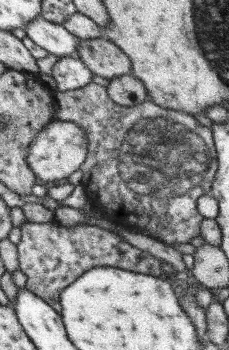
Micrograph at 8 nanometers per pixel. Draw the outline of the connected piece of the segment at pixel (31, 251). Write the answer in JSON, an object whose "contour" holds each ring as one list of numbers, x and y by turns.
{"contour":[[26,221,20,227,20,239,16,245,17,267,25,274,24,289,43,299,59,314,59,293,83,272,101,267,117,267,135,273,147,273,148,276,163,275,163,261,153,257,146,251,141,251,117,234,92,225,75,225,61,227,55,221,47,223,31,223]]}

